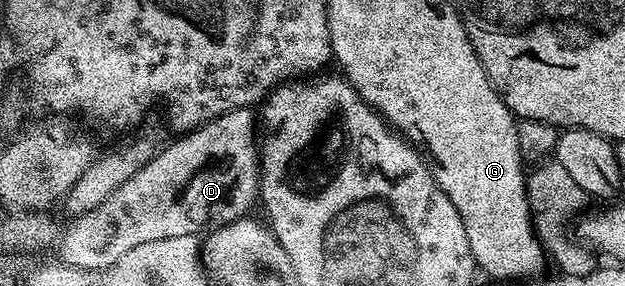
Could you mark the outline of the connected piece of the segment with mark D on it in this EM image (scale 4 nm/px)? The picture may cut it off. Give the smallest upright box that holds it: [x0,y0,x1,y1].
[50,107,260,269]

